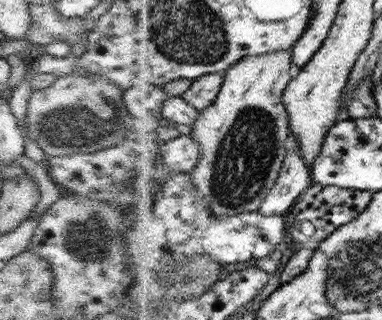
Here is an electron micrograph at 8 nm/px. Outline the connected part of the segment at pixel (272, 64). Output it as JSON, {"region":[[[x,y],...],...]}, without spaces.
{"region":[[[293,49],[243,58],[241,62],[230,67],[229,71],[225,73],[226,81],[216,102],[211,105],[211,107],[206,107],[201,112],[199,119],[188,129],[188,131],[191,131],[191,135],[196,139],[196,142],[201,143],[203,152],[202,160],[191,172],[194,179],[193,183],[198,187],[198,190],[200,191],[199,195],[208,203],[208,206],[214,214],[217,214],[218,216],[230,216],[260,211],[263,201],[267,199],[271,190],[277,185],[289,153],[288,144],[293,136],[291,116],[286,106],[286,99],[284,98],[286,89],[290,86],[291,82],[293,82],[293,79],[295,79],[295,70],[292,68],[293,61]]]}

